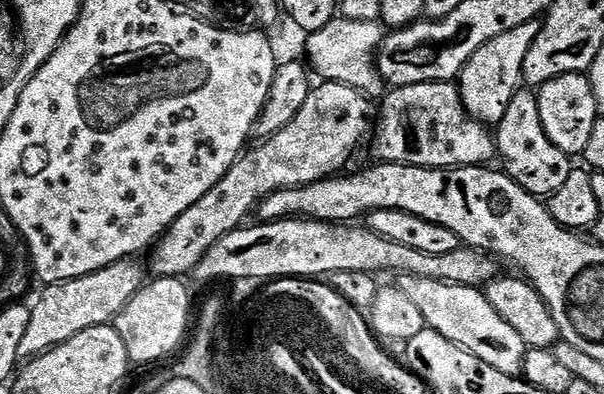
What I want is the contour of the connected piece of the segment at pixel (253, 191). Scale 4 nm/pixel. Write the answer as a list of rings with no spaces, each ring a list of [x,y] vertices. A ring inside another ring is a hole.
[[[323,81],[312,86],[309,97],[305,97],[305,105],[301,105],[297,117],[293,117],[293,121],[289,121],[285,129],[281,129],[275,135],[266,136],[260,147],[253,148],[252,146],[246,153],[241,154],[225,178],[217,181],[217,185],[213,185],[213,189],[205,193],[205,197],[201,197],[197,205],[185,209],[185,213],[181,213],[179,219],[171,222],[170,227],[163,232],[158,242],[150,248],[151,256],[145,259],[146,270],[152,276],[161,279],[190,276],[201,261],[201,257],[205,257],[205,253],[213,249],[213,245],[217,245],[221,237],[244,226],[246,219],[243,218],[250,211],[252,214],[258,208],[259,200],[264,199],[266,195],[271,195],[274,191],[304,187],[317,182],[318,179],[325,179],[342,172],[344,170],[342,167],[350,161],[351,154],[358,149],[359,142],[366,135],[368,138],[372,134],[373,107],[371,111],[371,106],[373,106],[371,99],[349,85]]]

